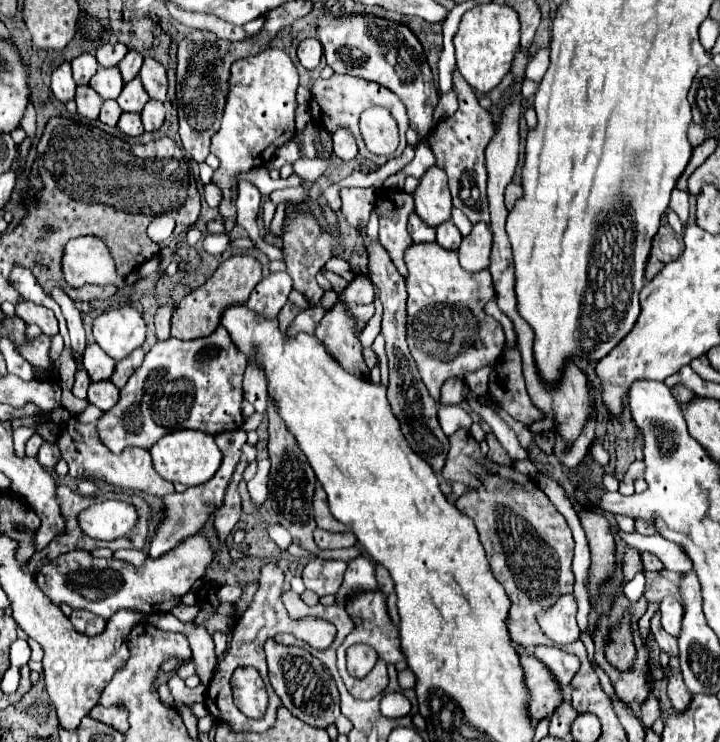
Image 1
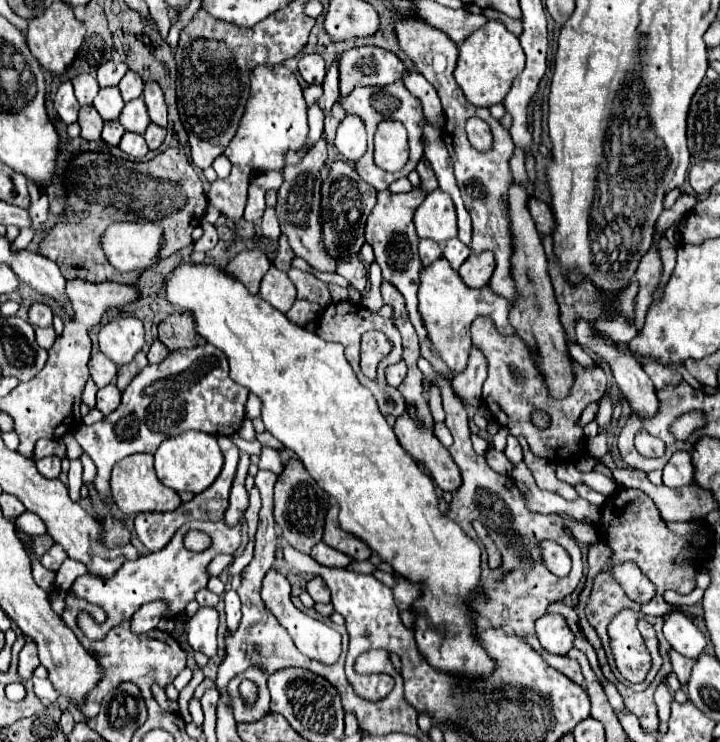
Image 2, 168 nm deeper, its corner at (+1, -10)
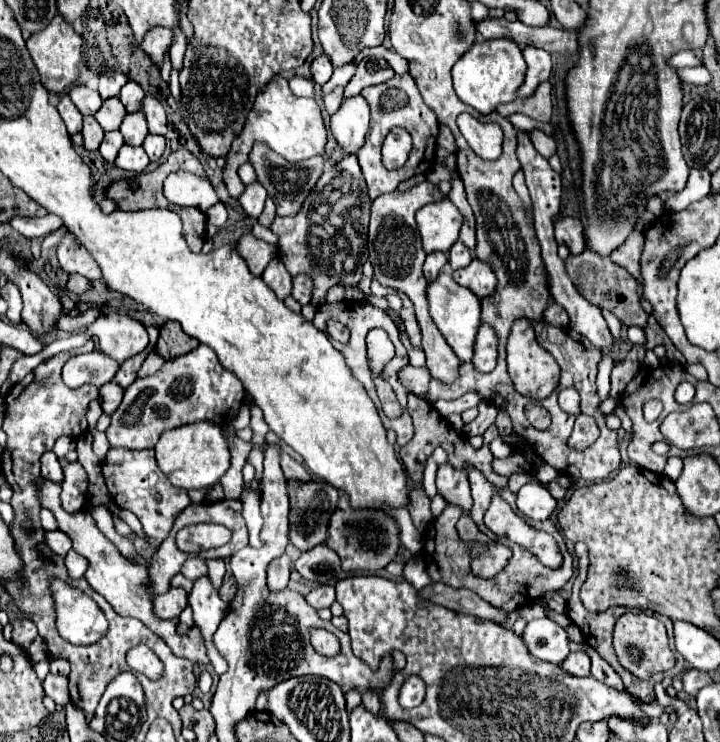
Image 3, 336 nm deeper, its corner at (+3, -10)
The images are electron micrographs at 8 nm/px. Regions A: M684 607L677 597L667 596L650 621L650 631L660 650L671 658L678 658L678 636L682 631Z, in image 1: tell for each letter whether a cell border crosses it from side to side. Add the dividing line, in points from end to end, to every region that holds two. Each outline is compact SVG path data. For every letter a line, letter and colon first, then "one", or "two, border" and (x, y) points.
A: two, border (659, 610), (661, 626), (670, 635), (677, 637)

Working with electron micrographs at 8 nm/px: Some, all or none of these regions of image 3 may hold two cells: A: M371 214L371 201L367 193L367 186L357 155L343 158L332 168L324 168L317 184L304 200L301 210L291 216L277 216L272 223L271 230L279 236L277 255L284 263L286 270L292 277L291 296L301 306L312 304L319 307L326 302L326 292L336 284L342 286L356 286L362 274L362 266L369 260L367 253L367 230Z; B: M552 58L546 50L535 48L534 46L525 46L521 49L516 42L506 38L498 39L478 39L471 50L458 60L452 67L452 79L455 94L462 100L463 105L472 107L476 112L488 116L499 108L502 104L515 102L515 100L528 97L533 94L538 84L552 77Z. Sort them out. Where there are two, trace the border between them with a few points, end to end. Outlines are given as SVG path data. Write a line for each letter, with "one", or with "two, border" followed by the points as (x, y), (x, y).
A: two, border (293, 276), (298, 273), (304, 273), (310, 279), (312, 283), (311, 303)
B: two, border (521, 49), (526, 68), (523, 83), (517, 90), (517, 98)

